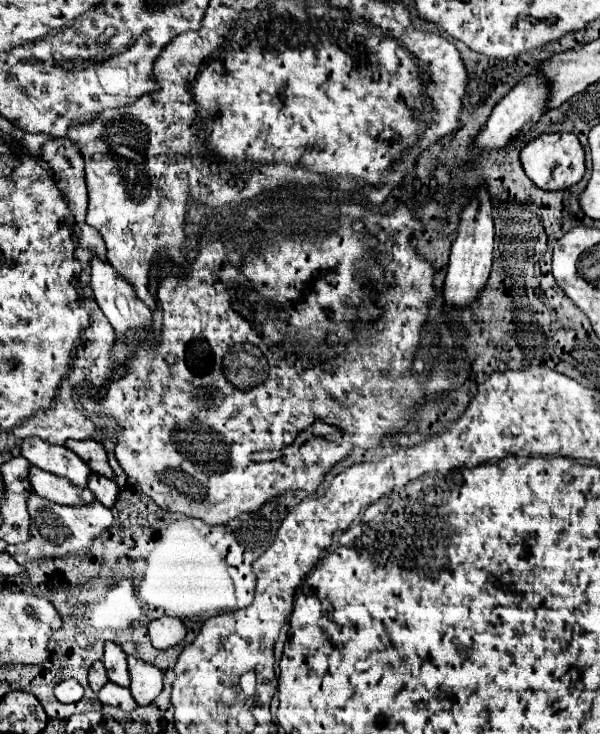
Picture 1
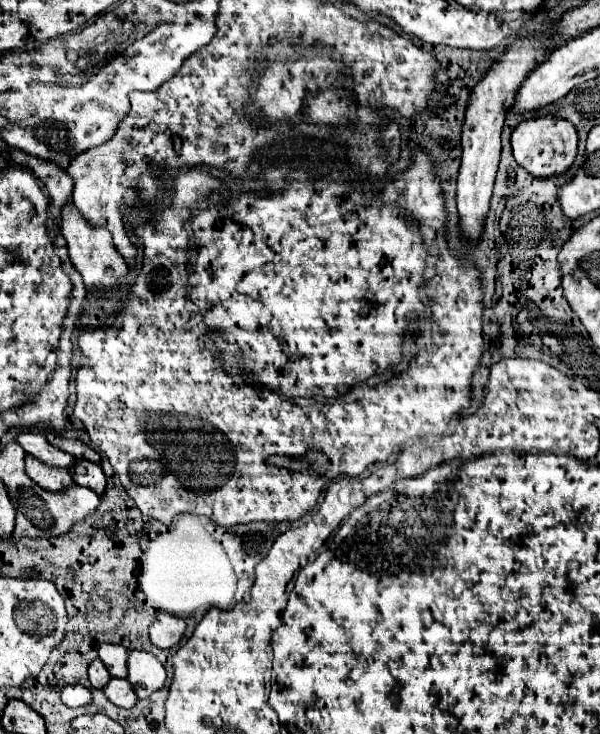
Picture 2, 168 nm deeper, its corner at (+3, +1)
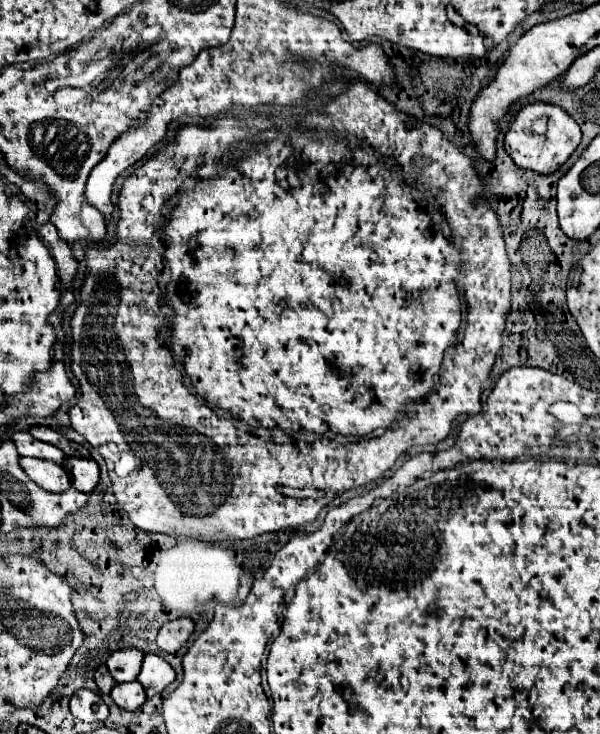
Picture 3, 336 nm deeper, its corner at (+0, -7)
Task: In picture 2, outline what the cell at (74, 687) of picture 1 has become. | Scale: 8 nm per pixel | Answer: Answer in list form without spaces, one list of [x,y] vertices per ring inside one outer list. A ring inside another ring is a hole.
[[[67,685],[61,693],[61,701],[67,707],[83,707],[83,705],[89,705],[91,699],[93,699],[91,691],[83,685]]]

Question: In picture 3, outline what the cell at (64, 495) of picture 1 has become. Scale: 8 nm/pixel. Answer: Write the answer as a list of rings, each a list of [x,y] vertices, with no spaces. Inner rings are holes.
[[[22,457],[20,465],[24,467],[26,475],[40,485],[42,489],[50,493],[62,493],[70,487],[70,477],[64,471],[64,467],[56,463],[48,463],[44,459],[34,459],[34,457]]]

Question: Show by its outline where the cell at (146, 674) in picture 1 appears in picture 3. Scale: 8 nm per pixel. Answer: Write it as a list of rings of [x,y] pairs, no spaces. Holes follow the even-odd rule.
[[[146,653],[136,681],[144,687],[148,697],[154,697],[160,695],[174,681],[174,669],[162,657],[154,653]]]

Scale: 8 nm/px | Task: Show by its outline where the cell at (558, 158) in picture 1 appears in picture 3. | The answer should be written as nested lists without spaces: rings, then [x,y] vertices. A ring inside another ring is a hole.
[[[534,103],[534,105],[526,105],[524,109],[520,109],[504,137],[504,149],[514,159],[514,163],[520,165],[522,169],[530,169],[530,171],[536,171],[542,175],[558,171],[568,161],[568,157],[576,151],[578,145],[580,145],[578,123],[564,109],[546,105],[546,103]],[[542,117],[546,119],[548,127],[546,127],[546,133],[540,135],[534,131],[532,123]]]

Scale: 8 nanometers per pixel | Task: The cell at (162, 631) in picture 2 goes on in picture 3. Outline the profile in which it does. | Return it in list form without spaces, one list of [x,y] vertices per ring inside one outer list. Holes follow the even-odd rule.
[[[192,619],[168,621],[160,627],[158,637],[156,637],[156,645],[158,645],[158,649],[162,649],[166,653],[176,653],[188,641],[192,631],[194,631]]]

